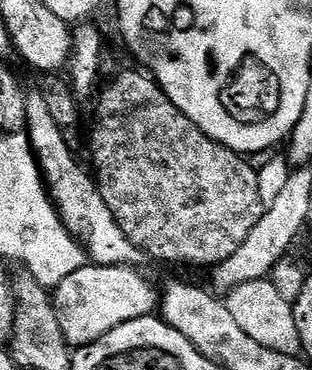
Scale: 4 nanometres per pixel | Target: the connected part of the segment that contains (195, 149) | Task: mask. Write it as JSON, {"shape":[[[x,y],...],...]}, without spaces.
{"shape":[[[124,70],[108,87],[99,91],[96,102],[96,119],[92,122],[92,166],[96,185],[100,187],[102,200],[110,208],[114,220],[122,228],[122,232],[134,243],[138,249],[144,251],[149,259],[157,258],[160,262],[181,262],[184,266],[208,266],[215,268],[219,262],[224,262],[242,244],[246,244],[246,236],[254,232],[258,220],[262,220],[266,207],[258,192],[257,167],[251,166],[247,157],[238,155],[230,148],[226,148],[221,142],[215,142],[210,136],[206,136],[184,113],[164,95],[162,87],[156,83],[156,79],[147,73],[136,70]]]}

